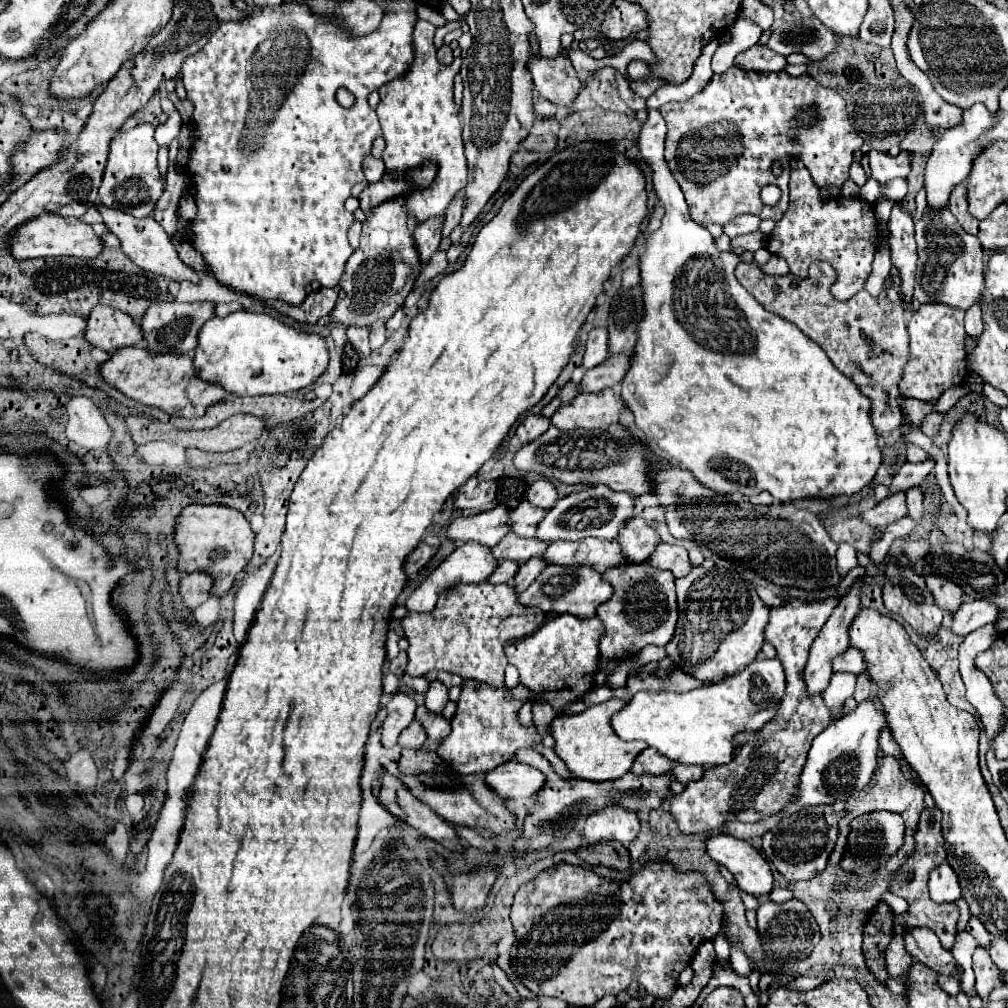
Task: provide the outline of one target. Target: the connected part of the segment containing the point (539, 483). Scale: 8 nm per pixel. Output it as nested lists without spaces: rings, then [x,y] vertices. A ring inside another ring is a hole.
[[[541,478],[541,480],[535,480],[529,490],[527,490],[527,500],[535,506],[541,506],[541,508],[551,508],[557,500],[557,488],[553,482],[549,482],[547,478]]]

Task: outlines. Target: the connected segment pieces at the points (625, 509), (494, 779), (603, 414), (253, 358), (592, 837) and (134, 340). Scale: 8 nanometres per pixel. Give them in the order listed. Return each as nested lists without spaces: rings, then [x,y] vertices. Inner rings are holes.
[[[591,486],[583,492],[569,494],[547,512],[543,522],[537,528],[537,536],[545,542],[555,542],[555,540],[579,540],[587,536],[603,538],[603,540],[615,540],[619,530],[627,524],[627,520],[633,518],[633,496],[629,492],[615,492],[607,486]],[[587,518],[587,526],[579,530],[579,522]]]
[[[515,760],[491,770],[485,774],[487,784],[501,796],[501,798],[515,798],[535,796],[547,782],[545,774],[533,766],[519,764]]]
[[[605,388],[593,394],[579,394],[573,402],[561,406],[553,414],[551,424],[561,430],[575,430],[575,428],[603,430],[615,424],[625,408],[627,406],[623,398],[613,388]]]
[[[237,310],[225,318],[211,318],[199,330],[199,344],[195,350],[195,370],[199,378],[221,384],[237,396],[261,396],[261,394],[287,394],[289,390],[301,390],[311,386],[329,364],[329,350],[321,336],[307,334],[299,328],[287,326],[269,314],[255,314]]]
[[[607,806],[591,814],[585,822],[583,838],[587,844],[599,840],[617,840],[629,844],[639,834],[639,816],[635,810],[621,806]]]
[[[97,306],[89,314],[85,338],[87,342],[93,342],[93,346],[111,352],[139,344],[143,340],[143,332],[129,314],[111,306]]]

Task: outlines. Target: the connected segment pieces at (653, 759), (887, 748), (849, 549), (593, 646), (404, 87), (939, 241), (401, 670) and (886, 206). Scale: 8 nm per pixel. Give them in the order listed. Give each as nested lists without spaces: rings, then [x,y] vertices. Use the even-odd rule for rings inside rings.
[[[647,748],[639,754],[639,758],[633,764],[633,774],[651,774],[651,776],[661,776],[671,772],[673,762],[663,756],[661,752],[657,752],[655,748]]]
[[[885,728],[879,732],[879,748],[885,754],[899,754],[899,746],[895,746],[895,742],[891,742],[891,734],[887,734]]]
[[[847,543],[838,545],[836,551],[837,571],[841,574],[841,578],[845,578],[845,574],[857,566],[857,558],[855,558],[855,549]]]
[[[563,614],[547,620],[531,636],[521,638],[519,642],[511,642],[505,648],[505,654],[509,662],[515,662],[515,668],[519,670],[519,684],[533,694],[533,700],[555,706],[555,710],[561,712],[567,704],[579,702],[595,686],[595,676],[599,672],[599,640],[603,634],[603,622],[597,616],[577,618],[573,614]]]
[[[419,20],[415,24],[413,64],[409,66],[403,78],[391,80],[379,88],[381,102],[377,106],[383,138],[387,142],[385,152],[381,156],[387,166],[387,174],[405,174],[407,170],[421,166],[425,160],[439,162],[437,178],[427,190],[411,190],[411,194],[405,194],[405,208],[417,218],[417,222],[425,222],[427,218],[445,214],[449,202],[455,196],[459,196],[459,192],[463,192],[467,184],[467,162],[463,154],[461,120],[453,100],[453,78],[459,72],[459,68],[445,66],[437,60],[433,36],[433,24],[425,20]]]
[[[949,208],[939,214],[923,214],[923,218],[915,222],[915,238],[919,260],[913,298],[919,304],[937,302],[961,310],[971,308],[981,296],[981,290],[985,288],[983,250],[979,246],[979,240],[961,230]]]
[[[399,652],[397,658],[389,662],[389,670],[391,670],[393,674],[397,674],[401,680],[405,680],[405,674],[407,674],[407,672],[405,672],[405,666],[407,666],[407,654],[405,654],[405,652]]]
[[[883,199],[875,206],[875,217],[878,224],[887,224],[894,202],[889,199]]]

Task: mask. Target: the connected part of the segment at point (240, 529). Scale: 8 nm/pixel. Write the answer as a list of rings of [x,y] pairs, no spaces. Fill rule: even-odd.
[[[193,504],[183,510],[183,514],[177,518],[177,534],[175,540],[181,548],[181,560],[179,570],[191,572],[191,570],[203,570],[215,578],[215,590],[213,594],[223,596],[231,586],[235,576],[249,564],[253,556],[253,540],[255,534],[245,520],[245,516],[229,506],[205,506],[205,504]]]

